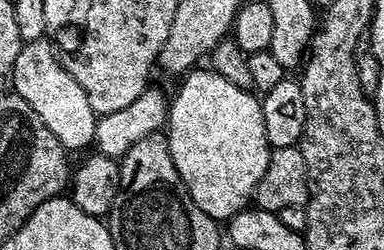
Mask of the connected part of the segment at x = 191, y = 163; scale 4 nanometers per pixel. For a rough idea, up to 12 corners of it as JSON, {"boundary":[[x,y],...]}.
{"boundary":[[212,68],[180,79],[171,160],[228,220],[267,172],[262,103]]}

